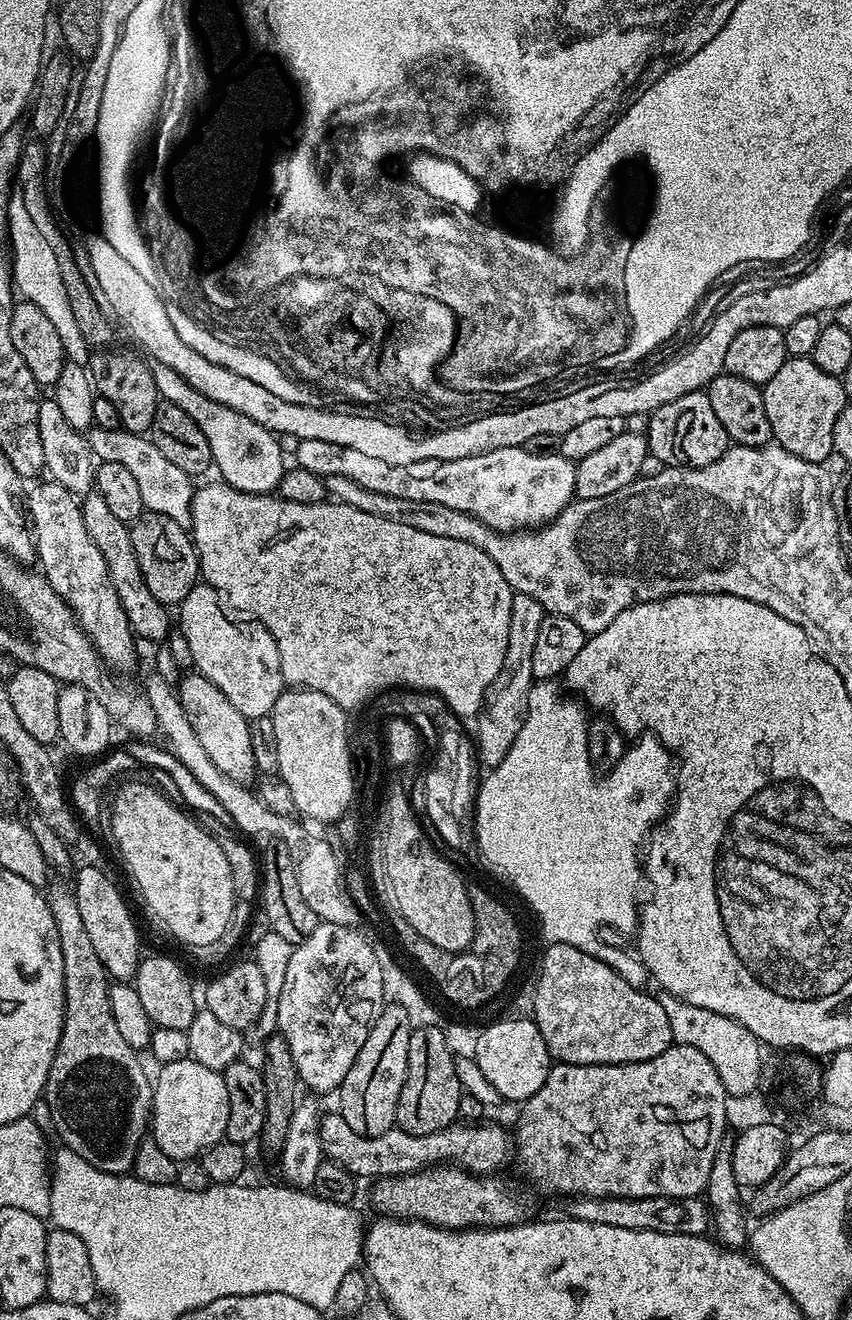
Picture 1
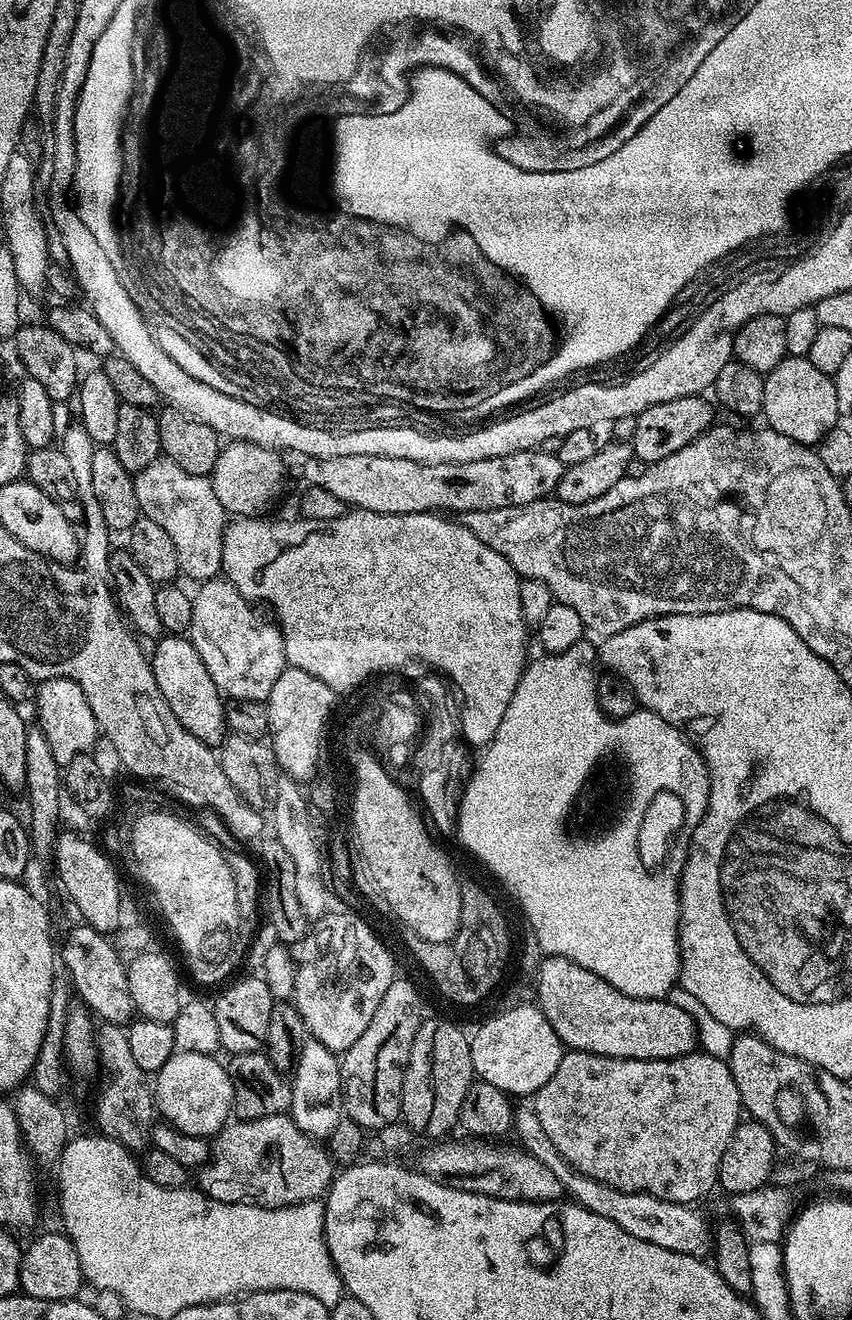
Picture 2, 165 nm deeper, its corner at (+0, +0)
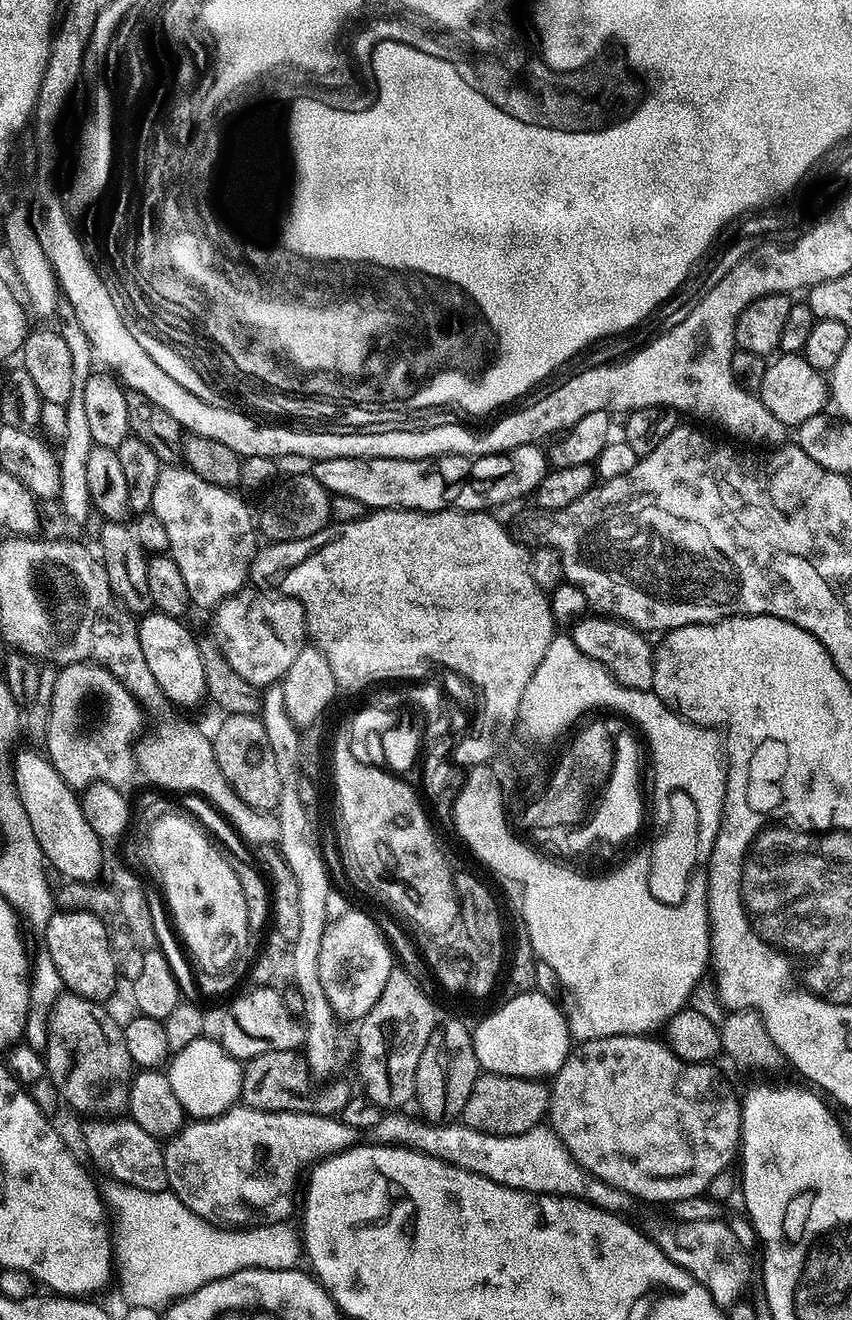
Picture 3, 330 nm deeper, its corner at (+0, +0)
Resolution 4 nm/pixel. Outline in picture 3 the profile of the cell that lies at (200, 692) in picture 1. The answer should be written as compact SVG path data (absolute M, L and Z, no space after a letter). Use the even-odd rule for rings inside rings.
M152 610L139 617L138 638L142 642L146 666L150 666L150 674L154 674L154 682L158 682L163 699L174 700L178 704L194 704L200 699L205 699L206 674L202 670L202 654L198 654L197 637L192 636L191 630L184 623L183 619Z

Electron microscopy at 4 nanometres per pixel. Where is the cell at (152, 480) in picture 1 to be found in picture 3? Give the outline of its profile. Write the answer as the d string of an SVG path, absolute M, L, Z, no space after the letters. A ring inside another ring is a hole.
M186 466L161 467L158 483L154 485L150 510L155 516L162 518L162 526L166 526L170 554L174 562L178 562L178 570L186 581L186 590L190 590L190 598L197 609L215 609L249 583L252 561L256 559L258 551L258 531L253 510L251 512L236 494L235 491L219 488L198 478L198 474L194 474Z

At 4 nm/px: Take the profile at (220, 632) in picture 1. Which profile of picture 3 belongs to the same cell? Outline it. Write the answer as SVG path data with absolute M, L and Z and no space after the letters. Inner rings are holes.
M245 586L224 600L214 615L211 631L220 644L222 654L226 654L226 662L230 662L230 666L234 666L234 670L251 684L267 686L283 681L286 670L290 670L294 658L298 658L306 646L308 619L304 607L293 596Z

